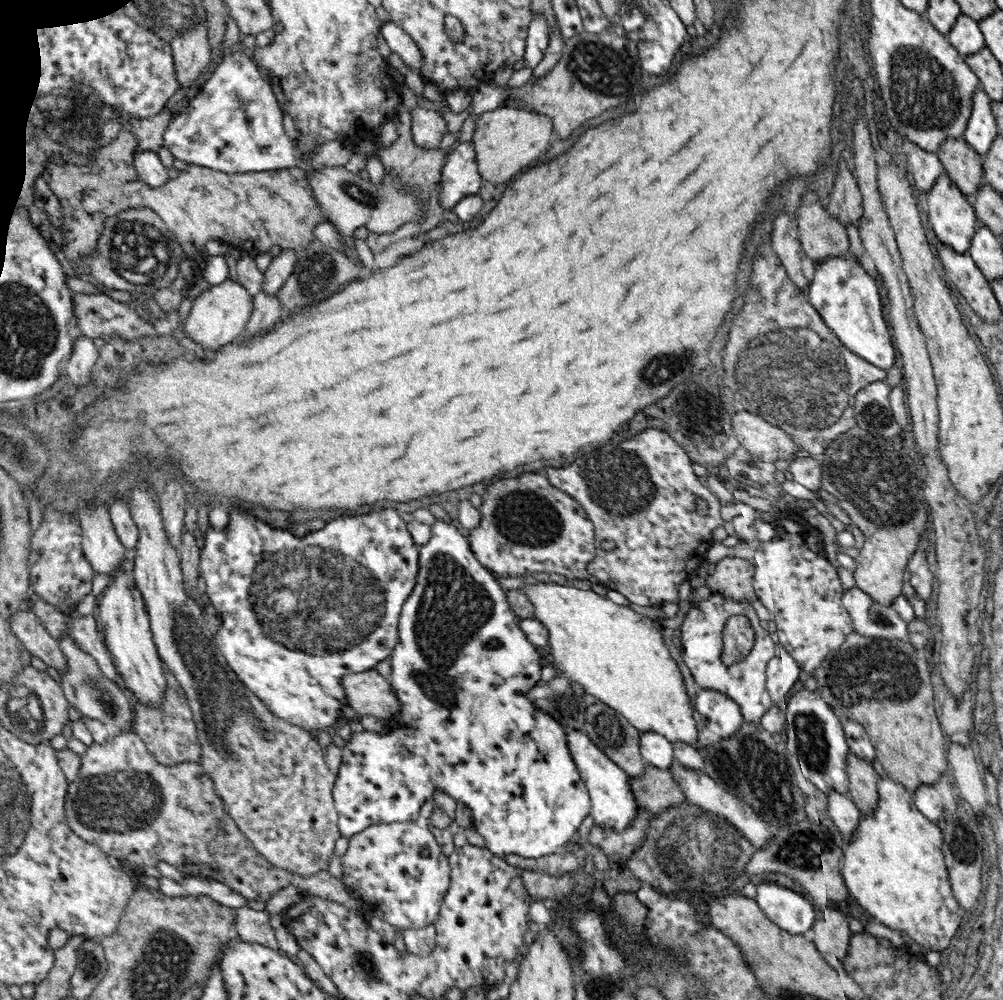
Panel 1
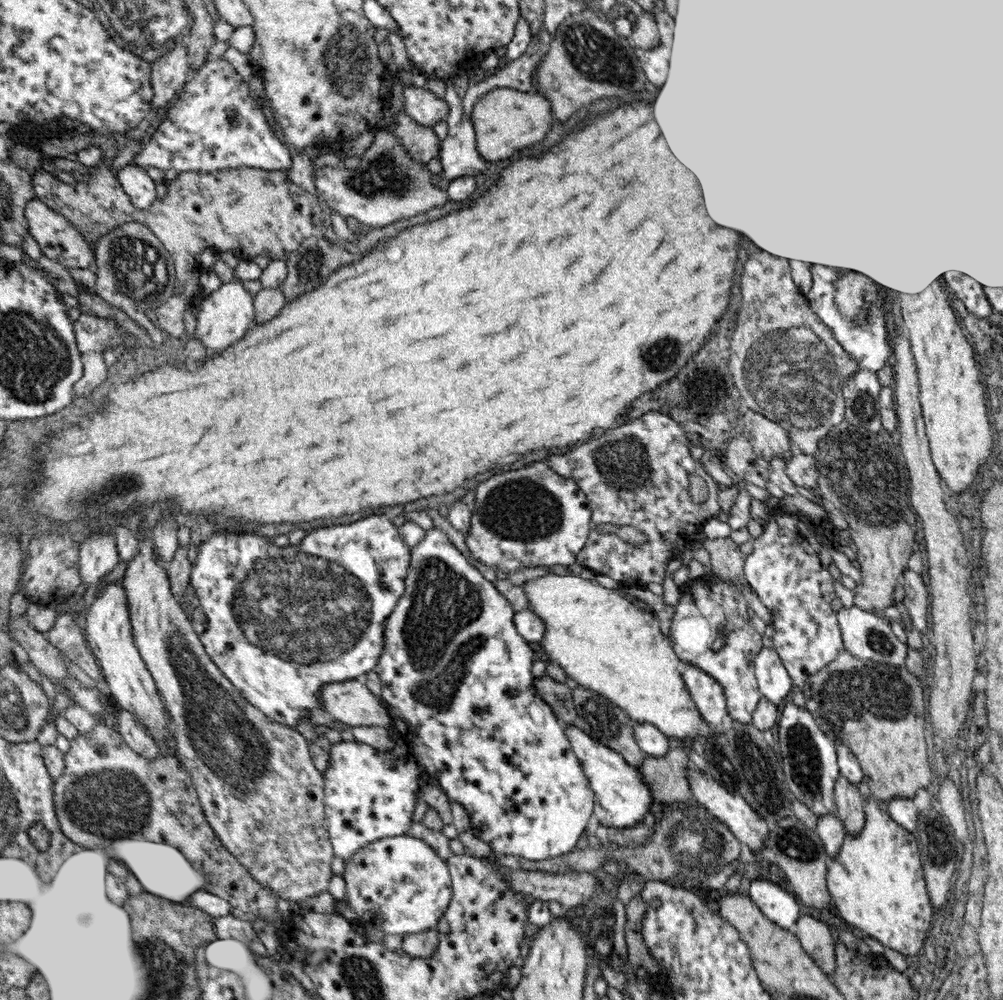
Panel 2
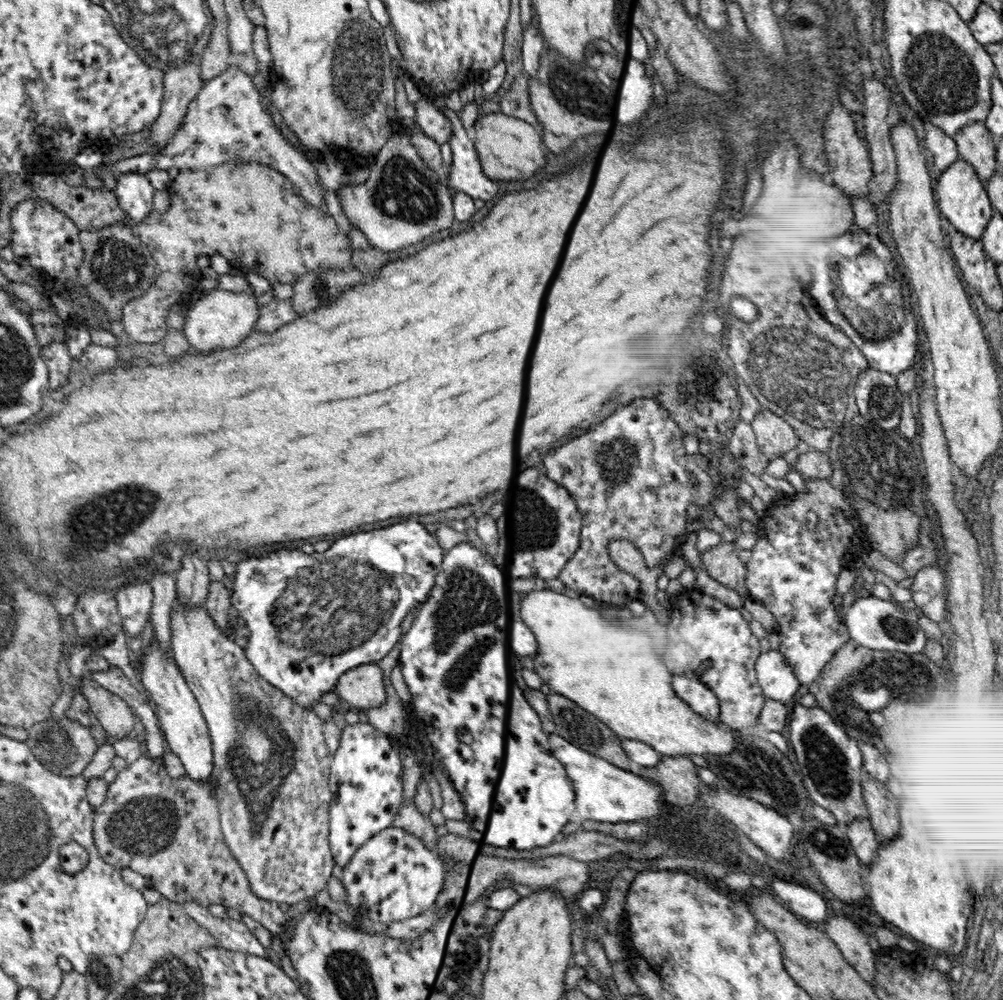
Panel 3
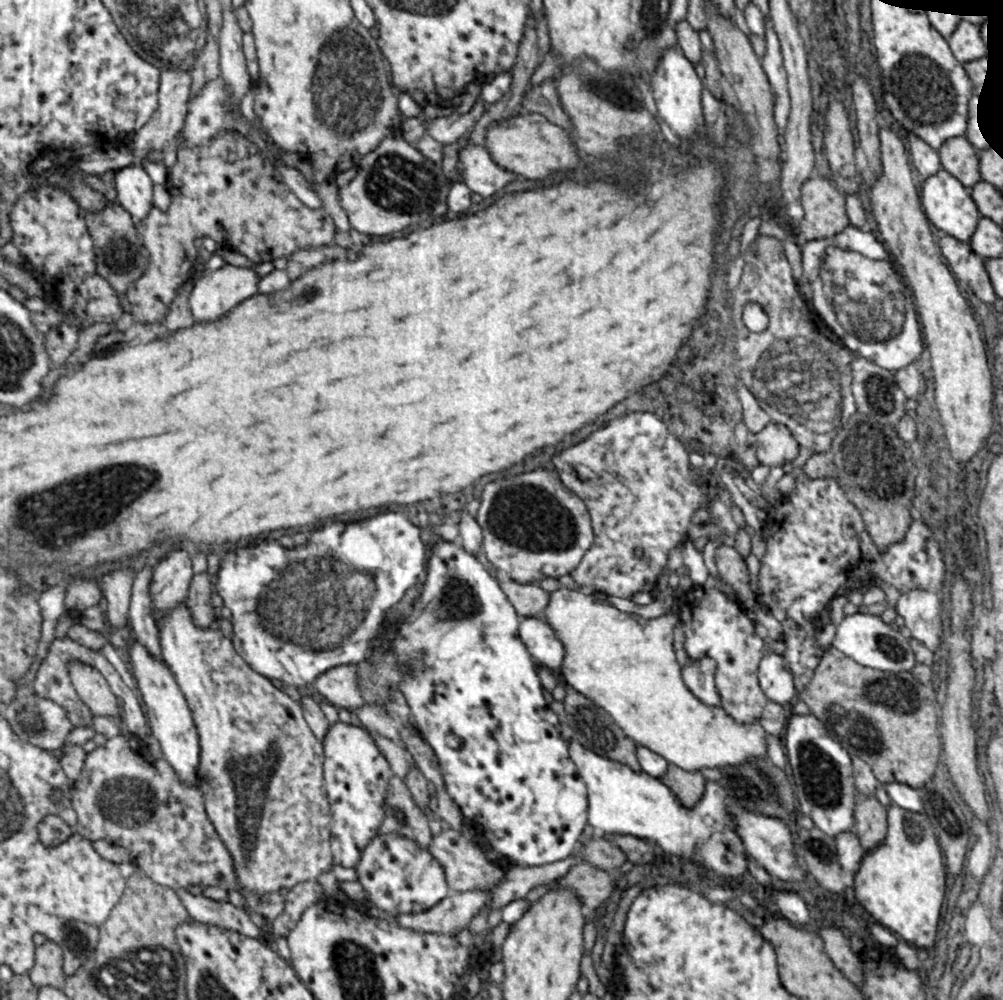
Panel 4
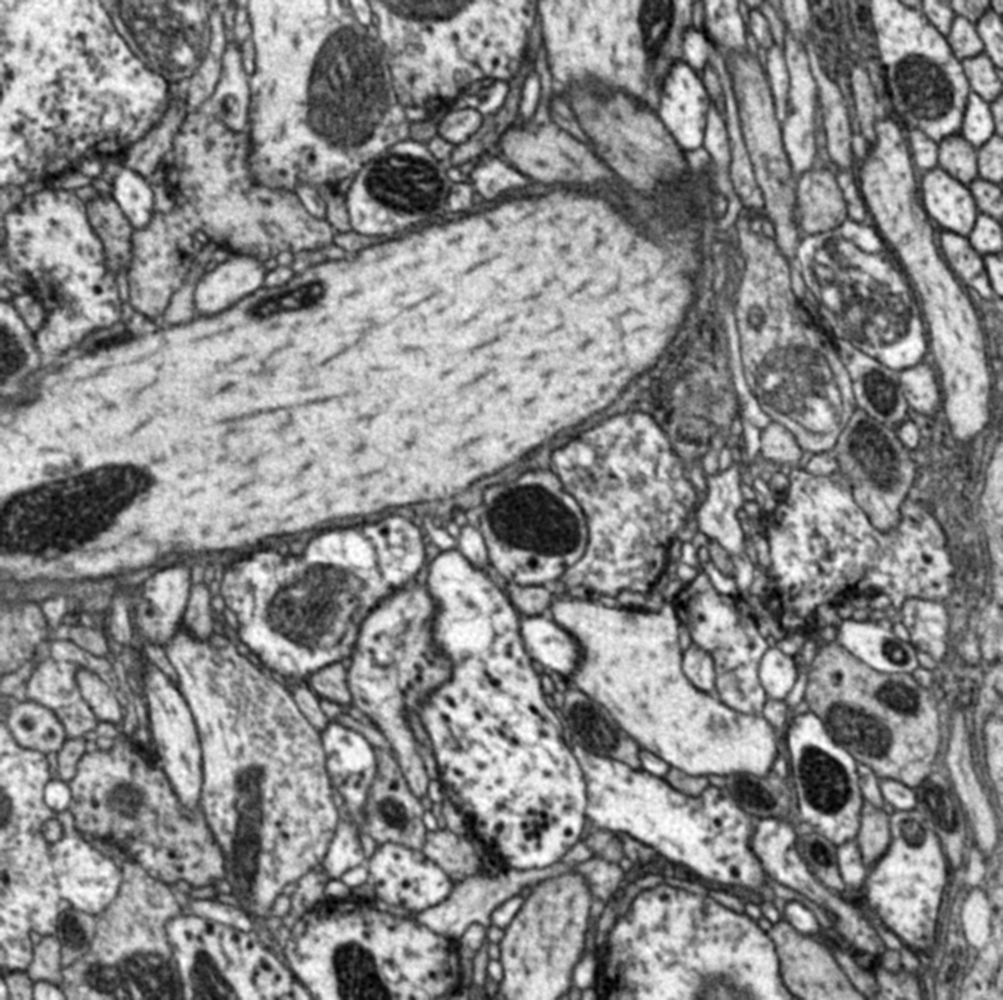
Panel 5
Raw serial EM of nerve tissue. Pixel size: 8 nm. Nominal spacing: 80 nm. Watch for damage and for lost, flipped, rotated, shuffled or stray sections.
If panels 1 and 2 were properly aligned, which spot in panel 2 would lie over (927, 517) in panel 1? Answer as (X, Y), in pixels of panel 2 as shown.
(918, 526)

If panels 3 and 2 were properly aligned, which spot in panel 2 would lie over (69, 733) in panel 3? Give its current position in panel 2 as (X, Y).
(14, 693)

